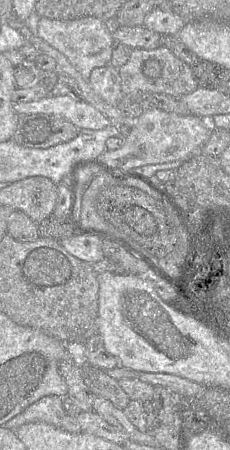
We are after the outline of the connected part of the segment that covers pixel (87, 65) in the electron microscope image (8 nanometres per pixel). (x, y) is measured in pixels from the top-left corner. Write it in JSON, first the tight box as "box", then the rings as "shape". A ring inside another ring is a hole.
{"box":[37,17,114,79],"shape":[[[41,17],[37,37],[62,53],[84,78],[89,79],[93,69],[110,64],[114,42],[112,30],[108,22],[96,17],[80,17],[72,20]]]}

